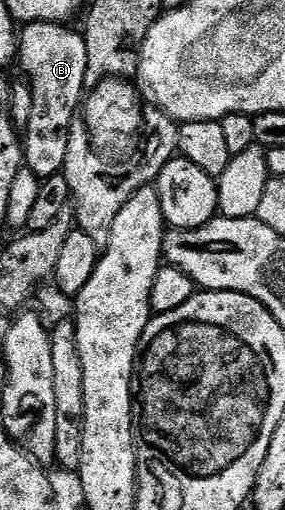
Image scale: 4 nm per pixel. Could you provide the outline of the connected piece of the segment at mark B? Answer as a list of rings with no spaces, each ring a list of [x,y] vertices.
[[[28,22],[21,27],[20,33],[16,38],[16,62],[17,65],[22,65],[22,70],[25,81],[32,88],[32,120],[28,120],[26,129],[24,131],[24,141],[22,144],[22,156],[24,159],[25,169],[31,170],[38,178],[51,178],[54,174],[63,173],[65,168],[65,157],[72,151],[72,144],[70,144],[70,125],[74,122],[74,117],[78,118],[80,114],[80,107],[84,102],[84,95],[87,93],[88,87],[86,85],[86,73],[88,72],[88,48],[86,47],[86,39],[81,33],[78,34],[74,30],[69,30],[69,25],[60,22]]]

